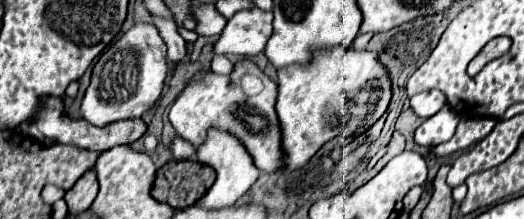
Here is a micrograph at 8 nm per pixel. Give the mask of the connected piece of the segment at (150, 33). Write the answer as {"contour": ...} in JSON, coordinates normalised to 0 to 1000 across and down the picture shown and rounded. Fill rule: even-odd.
{"contour":[[[281,105],[254,114],[254,132],[235,151],[223,196],[208,205],[193,242],[189,279],[181,288],[174,379],[170,379],[166,425],[158,443],[158,470],[155,470],[155,543],[162,543],[166,562],[174,562],[181,580],[200,580],[200,571],[231,553],[231,543],[269,534],[307,443],[307,416],[315,388],[315,342],[319,342],[319,215],[315,215],[315,187],[307,178],[300,123],[281,114]]]}

